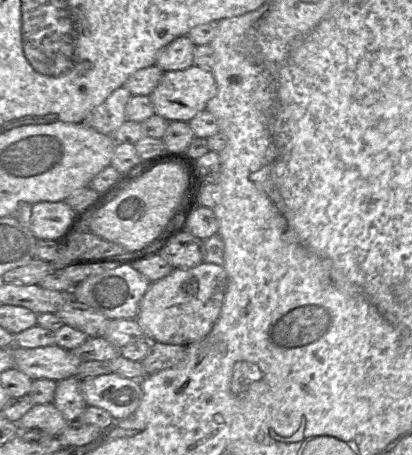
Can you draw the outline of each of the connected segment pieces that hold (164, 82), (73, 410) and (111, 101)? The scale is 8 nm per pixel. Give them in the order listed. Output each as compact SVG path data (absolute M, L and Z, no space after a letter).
M192 65L186 69L164 71L159 84L150 94L155 113L169 121L189 122L206 109L207 103L218 92L217 83L211 69Z
M77 376L56 381L53 405L69 423L78 420L87 407L83 397L81 380Z
M124 86L114 90L81 122L101 133L112 135L126 120L125 110L132 93Z

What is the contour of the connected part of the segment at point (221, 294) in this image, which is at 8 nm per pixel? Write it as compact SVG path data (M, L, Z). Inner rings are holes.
M202 262L191 268L174 268L167 276L150 283L139 303L137 321L150 342L186 346L203 339L217 321L228 287L222 265Z

